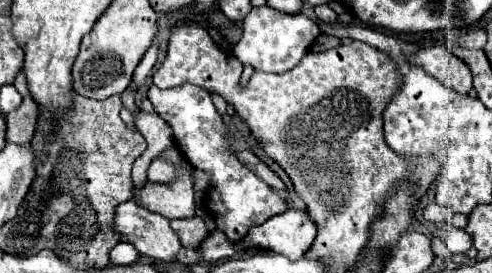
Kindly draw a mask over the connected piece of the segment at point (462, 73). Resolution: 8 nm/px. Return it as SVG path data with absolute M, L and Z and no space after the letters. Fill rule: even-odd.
M431 46L431 48L421 48L413 60L421 66L425 66L425 70L435 76L439 82L443 82L445 86L467 94L471 90L471 70L469 66L457 58L451 50L447 50L445 46Z

